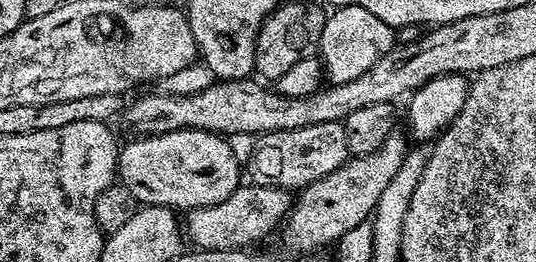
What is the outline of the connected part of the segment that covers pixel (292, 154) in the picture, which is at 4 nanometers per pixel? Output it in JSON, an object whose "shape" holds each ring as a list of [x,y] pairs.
{"shape":[[[317,122],[313,126],[301,126],[293,130],[264,132],[256,140],[259,141],[251,157],[245,160],[245,172],[251,175],[250,183],[261,187],[302,190],[325,178],[325,174],[333,174],[333,170],[349,159],[342,122]]]}

